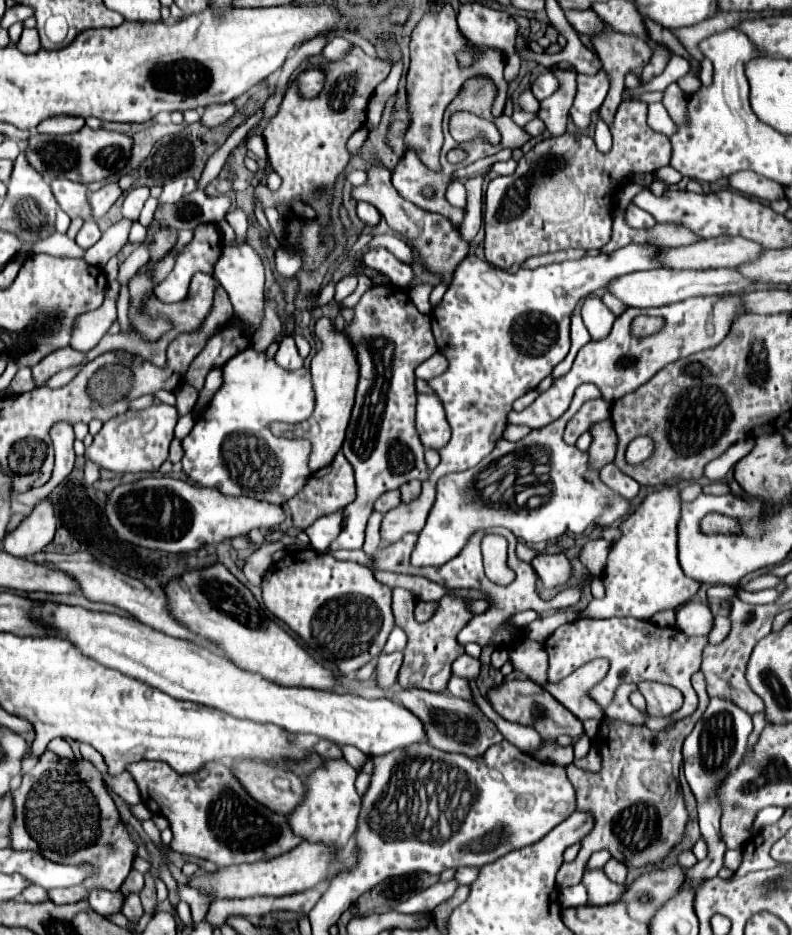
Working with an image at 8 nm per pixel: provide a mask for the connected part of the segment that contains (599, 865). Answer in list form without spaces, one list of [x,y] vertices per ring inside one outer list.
[[[597,851],[591,855],[589,863],[587,863],[587,869],[603,869],[603,865],[611,859],[611,853],[609,851]]]

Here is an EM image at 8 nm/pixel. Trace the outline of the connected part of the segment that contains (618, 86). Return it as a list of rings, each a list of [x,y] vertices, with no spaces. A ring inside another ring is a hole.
[[[605,27],[605,31],[597,37],[591,37],[595,49],[597,49],[597,55],[603,63],[603,71],[609,75],[609,91],[607,91],[607,97],[603,101],[603,107],[599,109],[599,115],[601,119],[611,127],[611,121],[613,121],[613,115],[619,107],[619,103],[623,101],[621,95],[623,95],[623,77],[629,73],[629,71],[637,71],[641,69],[653,55],[653,47],[645,41],[645,39],[639,39],[635,35],[623,35],[623,33],[617,33],[613,31],[611,27]]]

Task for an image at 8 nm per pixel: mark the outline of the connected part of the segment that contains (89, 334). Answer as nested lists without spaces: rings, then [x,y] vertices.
[[[117,257],[111,259],[113,265],[107,265],[107,275],[109,282],[105,290],[105,299],[103,304],[93,311],[83,313],[75,319],[73,329],[71,329],[71,347],[87,353],[91,351],[103,337],[103,333],[109,329],[111,323],[117,317],[117,299],[119,296],[120,285],[117,281],[117,269],[119,261]]]

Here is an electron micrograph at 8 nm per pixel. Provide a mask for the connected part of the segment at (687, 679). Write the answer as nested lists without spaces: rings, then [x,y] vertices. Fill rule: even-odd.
[[[611,617],[611,619],[577,619],[573,623],[561,625],[545,641],[545,651],[549,655],[549,681],[557,683],[563,677],[571,675],[577,667],[585,665],[591,659],[607,657],[611,669],[607,677],[597,683],[589,695],[603,709],[611,703],[615,689],[621,683],[641,683],[641,681],[659,681],[677,687],[683,695],[683,707],[669,715],[671,721],[679,721],[691,715],[697,707],[697,695],[691,687],[691,675],[701,667],[701,651],[707,645],[705,637],[687,637],[675,627],[659,627],[651,621],[641,621],[633,617]]]

